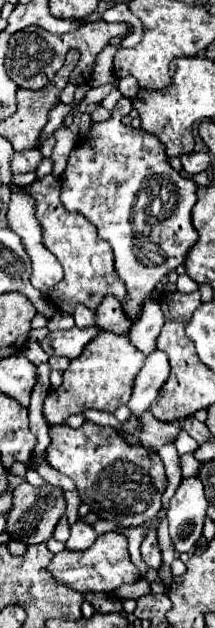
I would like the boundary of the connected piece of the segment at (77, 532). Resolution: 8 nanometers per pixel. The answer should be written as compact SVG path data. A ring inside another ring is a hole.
M76 521L72 525L70 539L66 541L66 549L70 549L70 551L84 551L96 541L96 537L98 537L98 533L94 531L94 527L90 523Z

